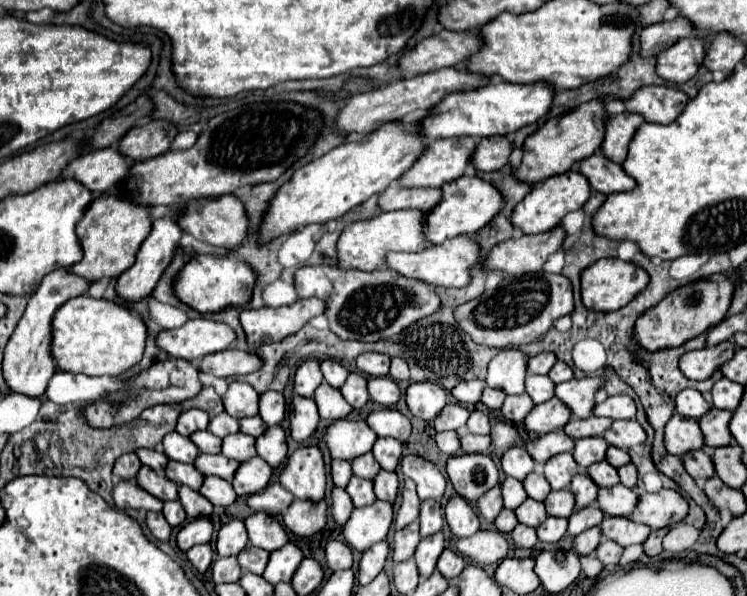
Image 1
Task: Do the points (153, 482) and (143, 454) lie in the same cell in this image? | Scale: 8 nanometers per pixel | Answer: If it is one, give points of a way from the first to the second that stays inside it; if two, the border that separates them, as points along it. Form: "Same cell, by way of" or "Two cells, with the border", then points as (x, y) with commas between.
Two cells, with the border (142, 466), (150, 467), (151, 469), (153, 469), (154, 472), (164, 474)

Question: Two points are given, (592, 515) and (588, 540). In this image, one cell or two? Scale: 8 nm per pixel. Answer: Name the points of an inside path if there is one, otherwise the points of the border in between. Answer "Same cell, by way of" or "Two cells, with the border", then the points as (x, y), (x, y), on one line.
Two cells, with the border (574, 538), (577, 535), (579, 535), (579, 533), (582, 533), (587, 529), (591, 529), (591, 527), (601, 526)

